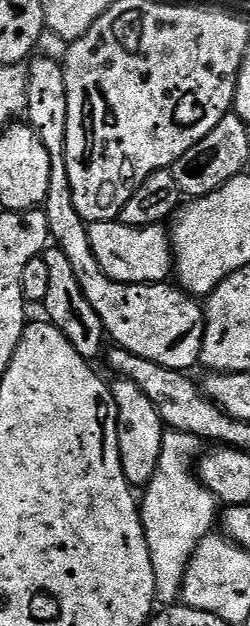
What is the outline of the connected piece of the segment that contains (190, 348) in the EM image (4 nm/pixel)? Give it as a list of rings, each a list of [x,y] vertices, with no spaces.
[[[35,57],[29,63],[26,75],[28,76],[28,100],[26,101],[25,121],[36,132],[36,136],[40,136],[40,140],[44,144],[44,148],[48,148],[48,156],[52,164],[52,176],[48,180],[48,196],[44,203],[44,211],[48,218],[48,228],[50,229],[50,237],[53,245],[64,252],[64,256],[68,256],[68,264],[72,264],[72,272],[76,272],[76,280],[80,280],[80,288],[84,288],[84,296],[88,296],[88,304],[92,304],[92,308],[96,308],[96,316],[100,316],[102,321],[102,329],[108,335],[115,347],[132,352],[136,356],[144,356],[144,360],[152,360],[156,364],[160,364],[164,368],[172,368],[173,370],[181,370],[183,372],[193,371],[193,366],[199,365],[202,357],[202,341],[204,340],[204,328],[206,327],[206,311],[203,303],[199,301],[195,295],[187,294],[181,286],[165,282],[117,282],[112,280],[100,268],[100,264],[96,260],[96,256],[92,252],[92,244],[90,243],[90,227],[88,223],[82,219],[80,212],[76,212],[76,203],[72,201],[72,188],[68,184],[68,168],[66,167],[66,141],[68,140],[68,88],[64,84],[64,72],[62,71],[63,63],[56,58]]]

